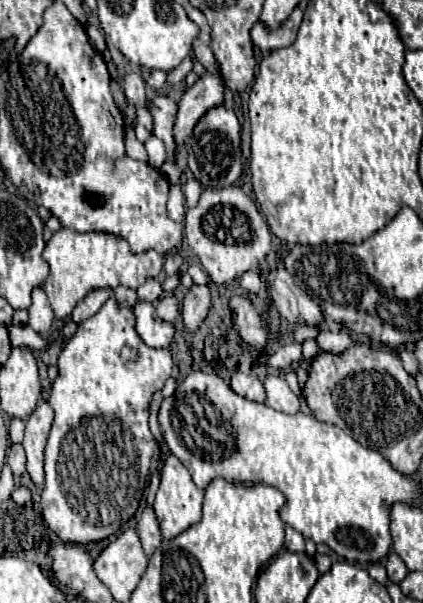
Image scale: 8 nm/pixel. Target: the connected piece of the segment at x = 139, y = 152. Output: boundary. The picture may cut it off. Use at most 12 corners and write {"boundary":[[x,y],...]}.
{"boundary":[[126,130],[126,154],[134,160],[148,160],[144,144],[134,130]]}

